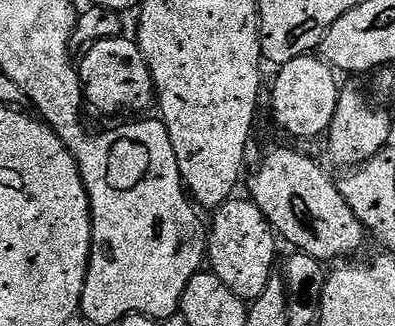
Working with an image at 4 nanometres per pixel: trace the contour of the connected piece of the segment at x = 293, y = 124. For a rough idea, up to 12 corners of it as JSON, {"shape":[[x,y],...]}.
{"shape":[[318,54],[278,68],[271,109],[295,139],[326,136],[340,76]]}

